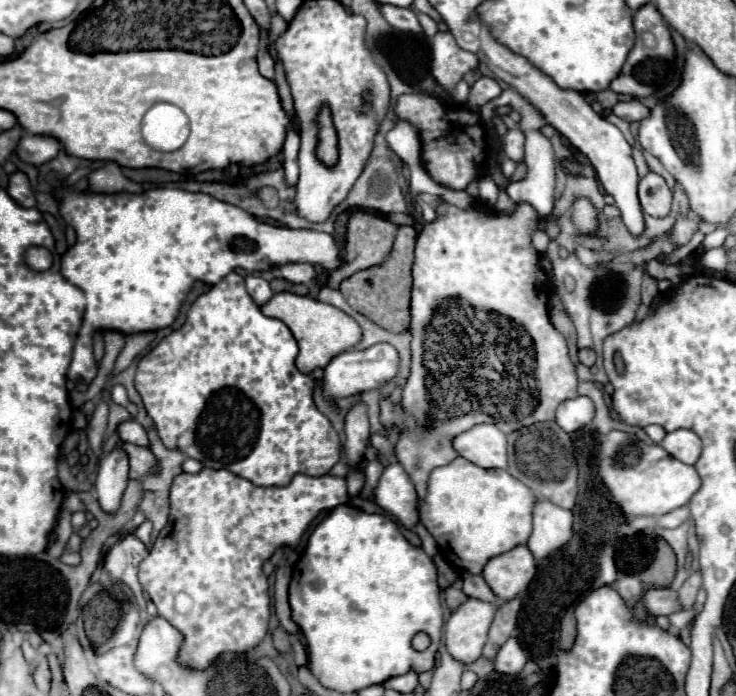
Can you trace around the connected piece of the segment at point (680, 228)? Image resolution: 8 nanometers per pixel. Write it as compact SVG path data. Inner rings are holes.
M695 216L679 218L671 230L671 238L679 244L687 244L691 240L691 236L695 234L697 226L699 226L699 218L695 218Z

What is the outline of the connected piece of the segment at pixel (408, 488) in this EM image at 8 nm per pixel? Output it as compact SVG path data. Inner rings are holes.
M395 462L383 470L373 490L373 500L387 514L395 516L405 528L415 530L415 526L419 524L417 492L401 464Z

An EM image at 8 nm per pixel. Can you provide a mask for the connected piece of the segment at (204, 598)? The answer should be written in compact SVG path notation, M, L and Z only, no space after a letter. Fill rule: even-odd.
M203 468L199 474L179 474L171 486L171 518L165 530L159 532L147 558L139 564L139 582L151 596L157 612L183 634L183 644L177 656L181 666L195 670L209 668L223 652L249 652L267 634L269 622L269 594L263 562L273 556L279 547L295 548L321 510L331 510L349 502L343 492L345 478L319 476L311 478L297 474L287 486L255 486L229 470Z

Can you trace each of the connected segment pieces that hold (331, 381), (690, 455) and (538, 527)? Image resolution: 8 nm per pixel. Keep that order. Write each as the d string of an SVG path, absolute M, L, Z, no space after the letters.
M375 344L367 350L349 350L335 356L325 368L325 386L323 394L327 400L337 400L343 396L361 394L367 390L377 390L399 372L399 352L391 344Z
M675 430L675 432L669 432L663 438L661 446L671 456L675 456L677 460L681 460L685 464L695 464L697 458L701 456L701 440L691 430Z
M539 498L533 510L533 534L527 548L537 560L557 552L573 538L573 514L553 502Z

